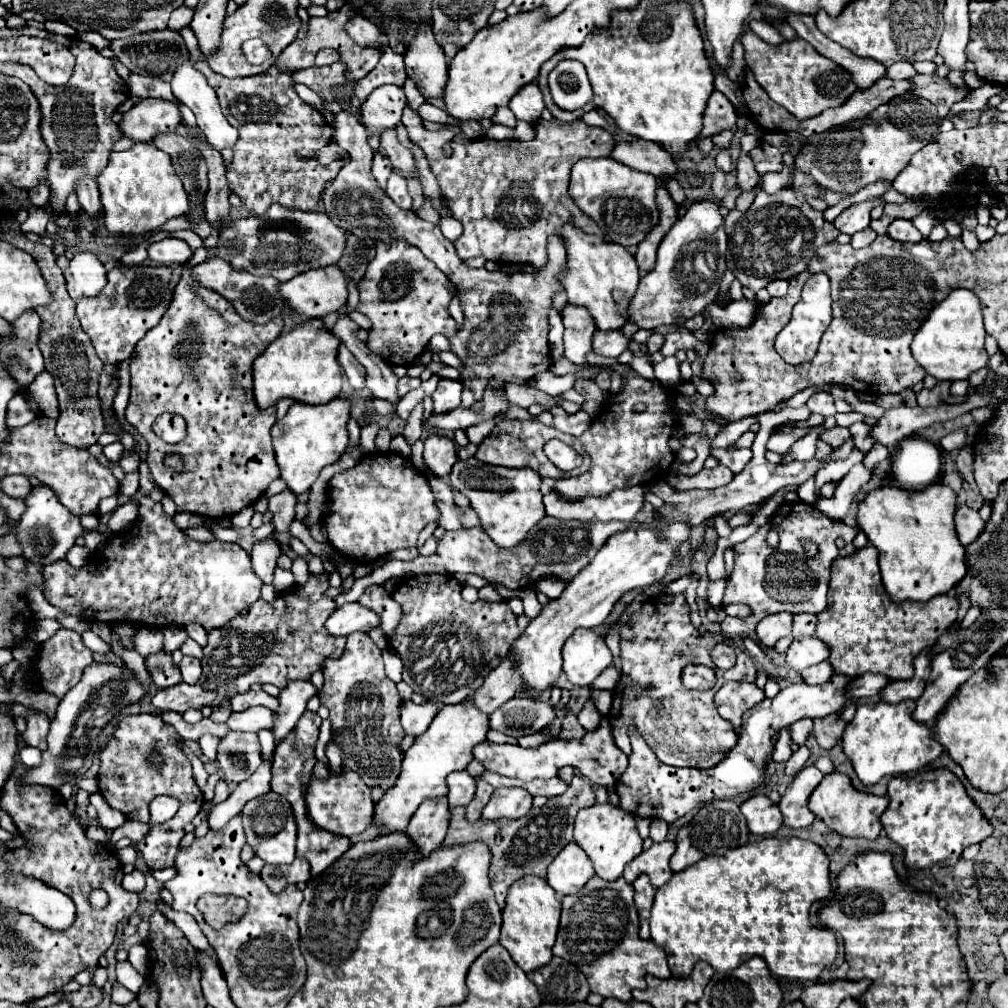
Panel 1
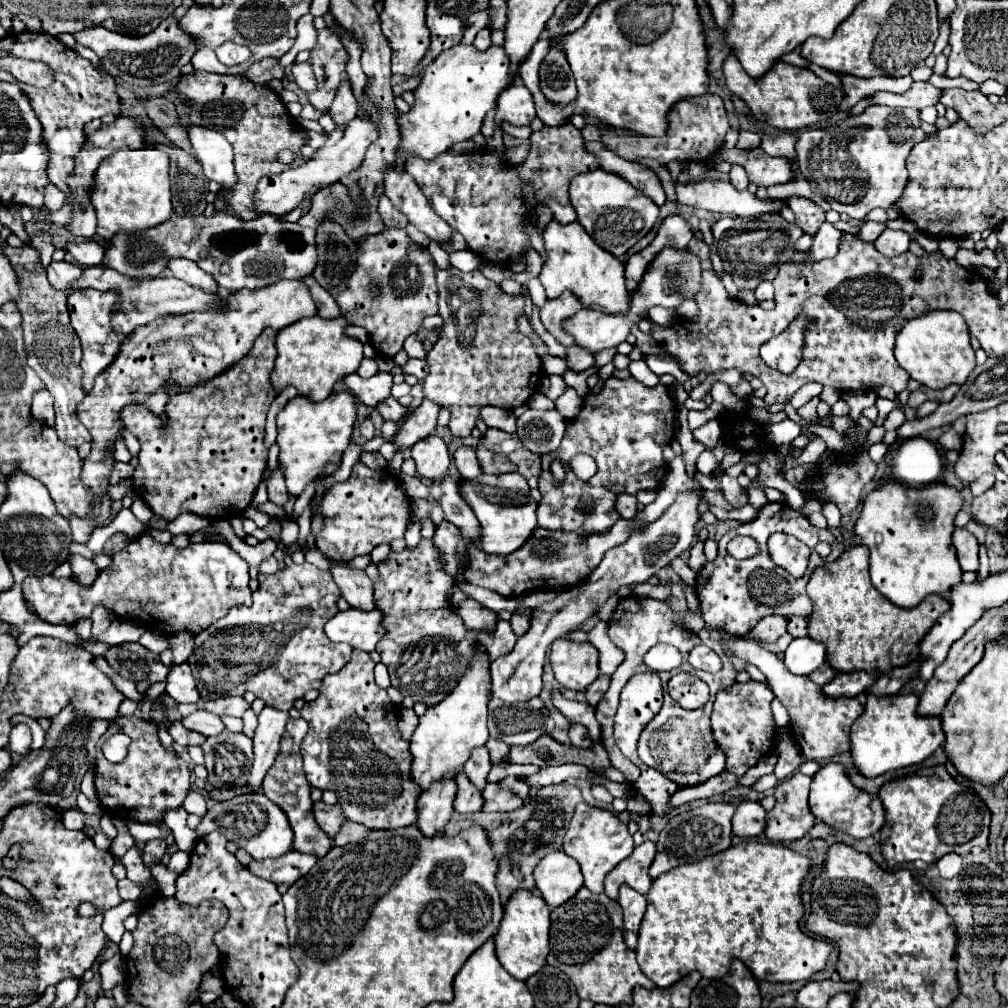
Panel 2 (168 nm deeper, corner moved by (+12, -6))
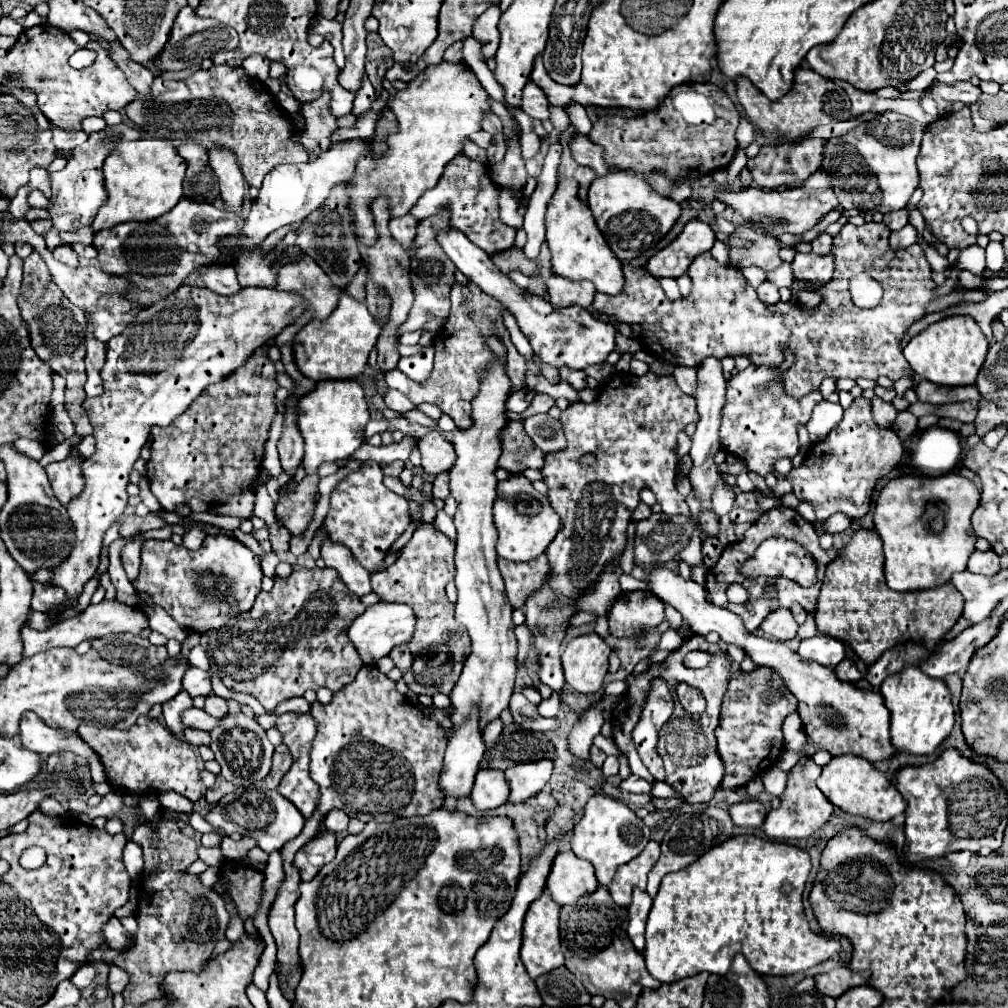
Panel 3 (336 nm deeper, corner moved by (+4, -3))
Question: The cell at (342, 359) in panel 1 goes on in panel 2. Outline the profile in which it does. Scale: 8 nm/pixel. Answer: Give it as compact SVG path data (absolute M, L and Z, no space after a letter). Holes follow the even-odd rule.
M358 373L346 377L346 387L368 407L378 407L382 401L390 397L392 389L392 375L390 373L376 373L370 379L362 379Z

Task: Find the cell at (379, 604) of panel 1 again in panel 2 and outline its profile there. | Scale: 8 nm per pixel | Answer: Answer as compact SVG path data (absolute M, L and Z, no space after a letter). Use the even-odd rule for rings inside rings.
M332 565L330 573L340 587L342 597L356 609L374 609L374 587L364 571L348 569L346 565Z

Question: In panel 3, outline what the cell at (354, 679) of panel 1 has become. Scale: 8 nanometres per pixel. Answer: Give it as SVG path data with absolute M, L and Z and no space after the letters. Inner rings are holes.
M364 664L358 670L358 676L346 684L338 694L332 696L330 704L322 706L318 700L316 704L310 706L310 714L314 716L316 724L318 724L318 734L312 742L312 752L310 752L310 778L320 786L320 800L318 800L318 808L314 812L314 816L304 824L304 830L300 832L300 836L296 836L294 840L290 840L290 844L286 844L282 848L282 858L284 858L284 872L286 872L286 880L282 884L282 888L276 894L276 900L272 904L272 910L268 914L268 926L276 938L276 946L278 946L278 964L282 966L282 972L278 974L280 978L280 988L284 992L284 996L288 1000L294 1000L294 988L298 986L300 974L298 974L298 930L295 926L295 910L294 905L300 890L300 874L298 870L292 866L294 854L316 834L320 820L332 810L332 808L340 808L344 810L350 818L358 818L362 822L394 822L398 818L410 818L410 816L426 816L432 810L438 810L442 806L442 794L438 790L438 778L440 778L440 770L442 770L442 758L444 758L444 750L446 750L446 736L442 734L440 726L450 728L450 722L446 718L446 708L444 710L436 710L432 708L430 718L424 718L422 712L396 690L396 684L384 674L380 672L376 666L368 666Z

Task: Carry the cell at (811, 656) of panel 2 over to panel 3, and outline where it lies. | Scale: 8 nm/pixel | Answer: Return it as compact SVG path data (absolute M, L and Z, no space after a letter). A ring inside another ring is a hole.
M816 634L816 636L800 642L798 654L806 660L814 660L822 666L834 668L838 662L842 662L846 650L844 650L844 644L840 640L830 638L826 634Z

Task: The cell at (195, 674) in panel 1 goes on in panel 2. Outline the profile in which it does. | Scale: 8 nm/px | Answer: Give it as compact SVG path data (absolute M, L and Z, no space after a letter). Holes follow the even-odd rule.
M182 663L182 665L174 665L168 673L168 685L166 685L166 693L176 699L178 703L196 703L200 699L200 693L196 689L196 681L190 673L190 665Z

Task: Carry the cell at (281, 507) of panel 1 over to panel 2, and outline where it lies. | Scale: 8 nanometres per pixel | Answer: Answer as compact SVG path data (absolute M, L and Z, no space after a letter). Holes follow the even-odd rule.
M276 465L276 469L272 471L272 477L268 479L268 497L270 497L270 501L274 501L278 505L284 505L290 499L288 491L286 491L284 473L282 473L280 465Z

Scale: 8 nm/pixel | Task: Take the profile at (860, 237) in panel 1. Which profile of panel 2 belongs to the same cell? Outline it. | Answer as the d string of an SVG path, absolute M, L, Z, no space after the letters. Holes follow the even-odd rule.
M868 221L862 225L860 229L860 239L864 241L876 241L878 235L886 229L886 223L874 223L874 221Z

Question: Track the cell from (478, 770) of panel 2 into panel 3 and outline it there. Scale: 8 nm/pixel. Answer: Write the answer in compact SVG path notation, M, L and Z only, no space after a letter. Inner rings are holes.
M498 718L498 720L494 720L494 724L490 724L490 728L486 728L486 732L484 732L486 758L488 758L488 756L490 756L490 752L494 750L494 744L498 742L498 736L500 736L500 732L502 732L502 722L500 722L500 718Z

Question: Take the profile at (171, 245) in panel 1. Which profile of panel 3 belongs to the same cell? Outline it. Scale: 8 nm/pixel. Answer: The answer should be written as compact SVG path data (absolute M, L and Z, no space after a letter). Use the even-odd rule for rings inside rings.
M206 264L206 266L198 266L196 274L198 274L198 280L204 288L208 288L212 292L220 292L224 296L236 294L242 288L236 280L236 272L232 266Z

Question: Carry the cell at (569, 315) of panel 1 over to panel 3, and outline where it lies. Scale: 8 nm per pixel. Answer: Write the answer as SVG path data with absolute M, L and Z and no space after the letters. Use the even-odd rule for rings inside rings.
M552 276L548 280L548 298L554 308L566 308L566 306L582 306L588 308L594 300L594 284L590 282L568 282L560 276Z

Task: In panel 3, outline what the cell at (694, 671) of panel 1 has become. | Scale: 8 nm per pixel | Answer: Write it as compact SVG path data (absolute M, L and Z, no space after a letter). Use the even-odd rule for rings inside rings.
M680 682L676 686L676 694L678 694L678 700L686 712L702 714L706 710L706 698L702 696L702 692L698 692L698 688L694 688L686 682Z

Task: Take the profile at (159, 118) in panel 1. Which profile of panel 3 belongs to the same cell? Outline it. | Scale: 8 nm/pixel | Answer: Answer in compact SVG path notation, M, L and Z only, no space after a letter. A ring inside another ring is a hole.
M116 124L108 126L100 132L94 132L88 136L88 140L74 148L72 158L68 160L66 168L60 172L52 174L52 200L54 206L48 210L50 220L56 230L66 230L66 232L78 232L80 228L86 228L92 224L98 208L106 202L106 188L104 188L104 174L102 174L102 162L106 154L112 150L112 142L122 142L122 140L138 140L142 134L128 126L128 124Z

